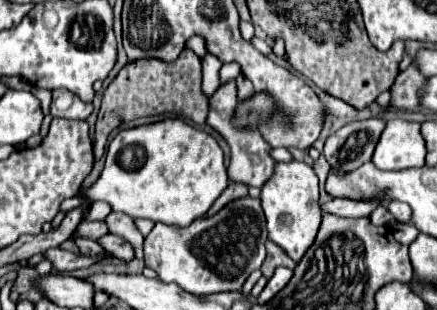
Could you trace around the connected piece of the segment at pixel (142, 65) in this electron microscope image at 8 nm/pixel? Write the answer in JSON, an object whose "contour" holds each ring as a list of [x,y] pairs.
{"contour":[[[184,49],[172,63],[160,59],[136,59],[126,63],[104,91],[102,107],[96,121],[94,155],[98,159],[102,157],[102,149],[108,141],[108,135],[118,127],[118,123],[132,121],[138,117],[176,113],[194,121],[196,125],[204,125],[208,117],[208,97],[202,93],[200,83],[200,59],[190,49]]]}

